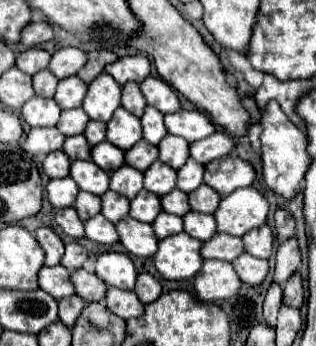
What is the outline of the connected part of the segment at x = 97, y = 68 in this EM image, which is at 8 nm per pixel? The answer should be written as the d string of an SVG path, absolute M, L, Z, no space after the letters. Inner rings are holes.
M104 48L94 50L94 52L88 54L88 62L86 62L86 66L78 72L78 78L82 78L86 84L90 84L98 74L104 72L104 66L106 66L106 64L112 64L112 62L116 62L116 60L118 60L118 56L116 56L112 50L104 50Z

